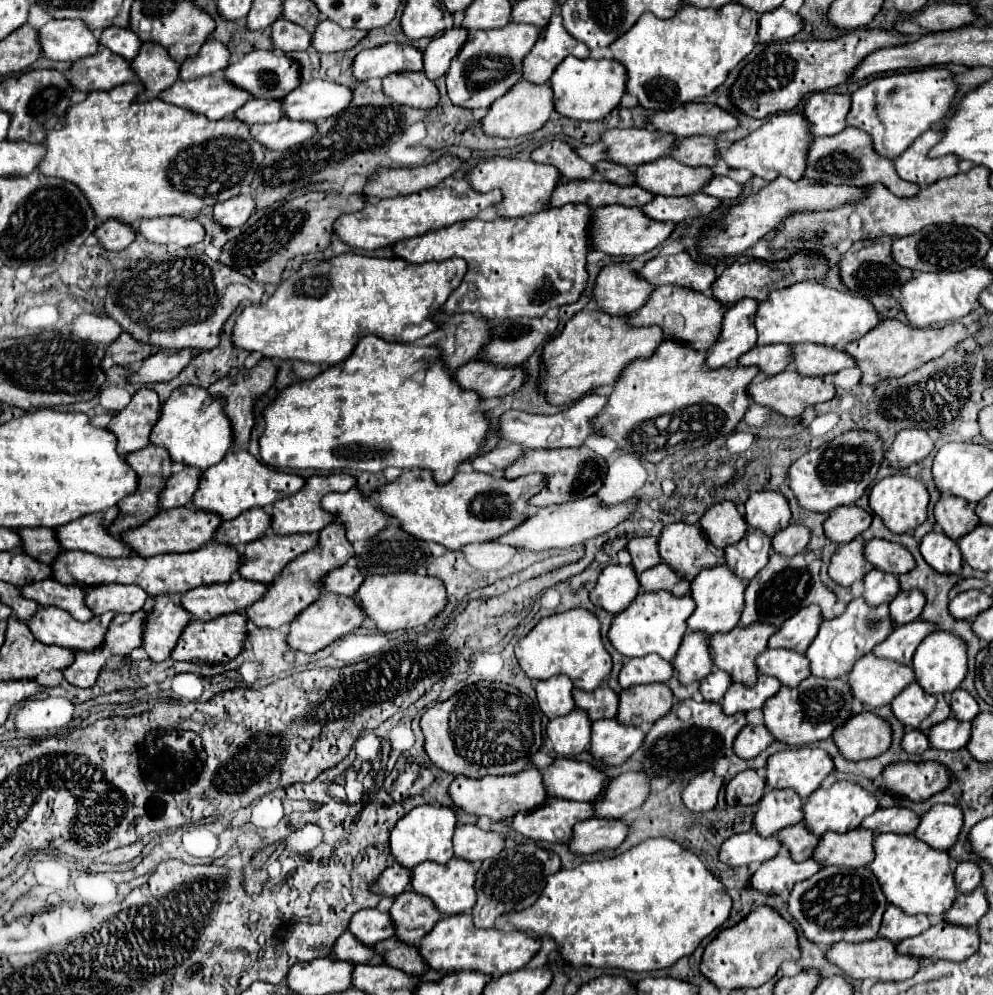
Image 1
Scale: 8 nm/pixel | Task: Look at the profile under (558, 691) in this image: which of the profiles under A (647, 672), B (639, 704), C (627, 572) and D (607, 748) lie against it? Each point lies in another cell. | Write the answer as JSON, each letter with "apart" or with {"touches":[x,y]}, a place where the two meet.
{"A":"apart","B":"apart","C":"apart","D":"apart"}

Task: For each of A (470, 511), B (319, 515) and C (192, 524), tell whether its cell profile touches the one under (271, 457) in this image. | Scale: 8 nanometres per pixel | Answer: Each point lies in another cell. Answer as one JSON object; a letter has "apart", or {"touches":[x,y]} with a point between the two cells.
{"A":{"touches":[432,475]},"B":{"touches":[333,471]},"C":"apart"}

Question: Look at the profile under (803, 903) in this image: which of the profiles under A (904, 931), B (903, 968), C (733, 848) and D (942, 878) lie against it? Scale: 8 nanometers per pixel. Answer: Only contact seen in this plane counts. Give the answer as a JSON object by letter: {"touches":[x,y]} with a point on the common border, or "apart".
{"A":{"touches":[882,919]},"B":{"touches":[852,942]},"C":"apart","D":{"touches":[879,884]}}

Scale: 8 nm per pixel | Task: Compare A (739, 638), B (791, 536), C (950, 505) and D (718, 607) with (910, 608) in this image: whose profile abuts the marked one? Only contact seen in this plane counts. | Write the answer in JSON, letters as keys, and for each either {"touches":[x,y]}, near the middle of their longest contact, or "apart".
{"A":"apart","B":"apart","C":"apart","D":"apart"}

